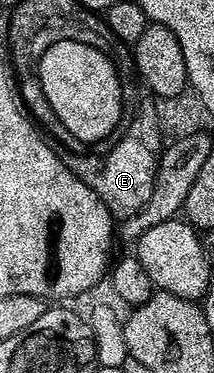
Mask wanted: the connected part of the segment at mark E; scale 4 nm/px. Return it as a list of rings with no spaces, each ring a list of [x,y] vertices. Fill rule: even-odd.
[[[150,97],[141,101],[136,115],[132,119],[128,130],[118,145],[108,150],[104,155],[100,153],[74,153],[66,147],[64,141],[50,134],[41,136],[44,145],[52,151],[58,159],[85,186],[96,192],[97,197],[108,207],[111,216],[126,220],[138,214],[151,198],[152,183],[157,169],[157,152],[153,151],[155,145],[154,134],[159,134],[159,117],[157,102]]]

